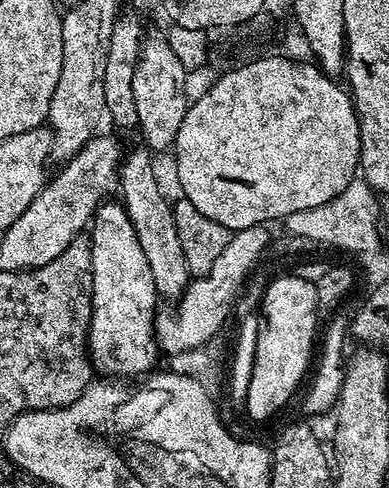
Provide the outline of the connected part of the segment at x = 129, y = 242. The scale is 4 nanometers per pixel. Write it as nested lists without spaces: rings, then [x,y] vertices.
[[[114,199],[107,200],[94,215],[93,229],[94,233],[89,234],[94,293],[88,352],[91,358],[102,357],[114,373],[123,373],[126,377],[149,374],[160,352],[160,342],[155,337],[154,309],[160,298],[152,283],[152,267],[148,267],[144,247],[140,247],[140,239],[136,239],[125,205]]]

